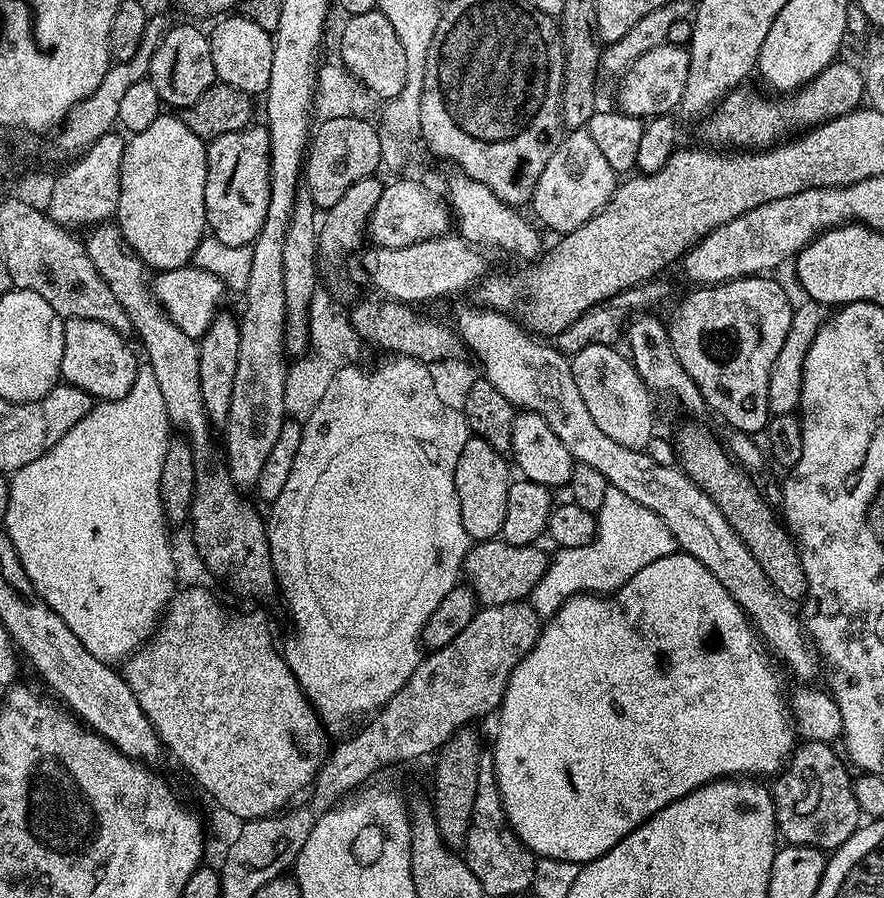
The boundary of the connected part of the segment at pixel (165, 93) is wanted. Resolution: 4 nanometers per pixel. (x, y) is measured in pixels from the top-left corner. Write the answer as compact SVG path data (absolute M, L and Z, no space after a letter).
M192 24L169 27L158 50L154 50L154 58L150 58L147 79L151 80L154 90L158 90L161 101L167 107L168 104L172 107L169 109L183 110L194 106L194 102L198 102L198 98L202 98L202 94L217 83L208 36L200 33Z

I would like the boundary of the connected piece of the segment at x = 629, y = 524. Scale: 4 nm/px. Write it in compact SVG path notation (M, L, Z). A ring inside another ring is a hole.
M610 486L598 513L596 537L586 546L557 551L546 574L538 578L530 603L539 616L551 618L571 596L617 592L642 566L650 566L650 562L658 562L658 558L666 558L675 551L676 539L666 530L666 522L654 510L646 510L646 506Z

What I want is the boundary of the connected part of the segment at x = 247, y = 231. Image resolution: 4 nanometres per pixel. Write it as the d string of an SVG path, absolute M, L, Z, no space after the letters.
M256 127L222 134L207 145L206 228L226 246L252 245L266 222L266 206L270 206L270 138L267 127Z

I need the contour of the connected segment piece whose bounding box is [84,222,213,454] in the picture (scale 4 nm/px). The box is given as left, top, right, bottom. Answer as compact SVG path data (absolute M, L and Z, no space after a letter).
M101 222L88 234L84 240L84 248L90 254L90 262L94 262L98 274L102 274L114 298L118 298L122 310L126 310L135 335L140 335L140 340L144 343L144 352L148 355L145 356L146 362L154 370L154 378L158 378L158 387L162 389L162 402L166 402L166 414L171 427L181 428L185 432L181 433L193 449L203 454L212 440L213 429L208 423L208 415L202 402L202 382L198 378L199 343L182 334L182 330L178 330L178 326L168 320L164 307L156 300L149 269L128 245L120 232L119 224Z

